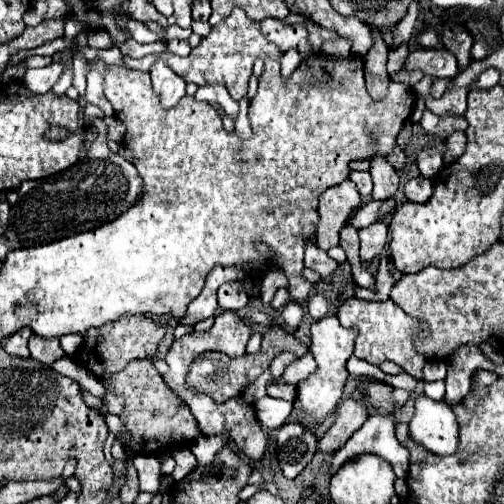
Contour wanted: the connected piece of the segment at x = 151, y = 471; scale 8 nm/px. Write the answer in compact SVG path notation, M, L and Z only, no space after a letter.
M136 455L133 465L137 470L140 492L160 492L161 464L152 456Z

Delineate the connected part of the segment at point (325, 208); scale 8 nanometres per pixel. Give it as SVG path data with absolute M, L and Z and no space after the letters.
M344 180L338 186L332 186L320 194L318 216L320 222L316 226L316 242L322 250L328 250L338 244L338 232L346 226L346 220L360 206L360 194L356 184Z

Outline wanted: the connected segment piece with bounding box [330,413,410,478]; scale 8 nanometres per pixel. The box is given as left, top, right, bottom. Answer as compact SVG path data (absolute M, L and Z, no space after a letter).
M374 414L362 424L358 432L346 442L342 450L330 460L330 474L336 474L346 462L360 454L376 454L384 458L398 478L407 478L410 454L405 446L396 440L396 414Z

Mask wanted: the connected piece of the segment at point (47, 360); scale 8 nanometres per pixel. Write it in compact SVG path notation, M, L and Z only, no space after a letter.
M36 334L30 336L30 342L28 342L28 350L30 350L30 356L46 366L50 366L52 362L56 362L58 358L64 356L64 350L60 348L60 342L58 338L38 338Z

